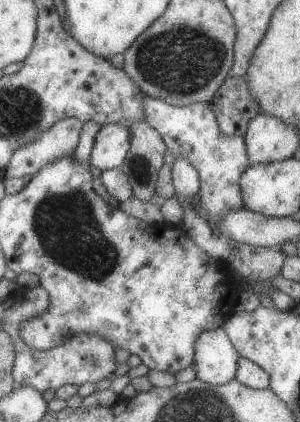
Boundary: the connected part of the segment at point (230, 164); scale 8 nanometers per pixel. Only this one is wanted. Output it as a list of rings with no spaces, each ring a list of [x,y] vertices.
[[[144,94],[144,113],[149,127],[160,133],[167,151],[173,156],[188,157],[200,177],[201,210],[216,219],[228,211],[245,208],[240,189],[240,179],[248,169],[250,159],[242,136],[226,137],[220,133],[216,115],[209,103],[192,103],[186,107],[174,107],[164,101]]]

